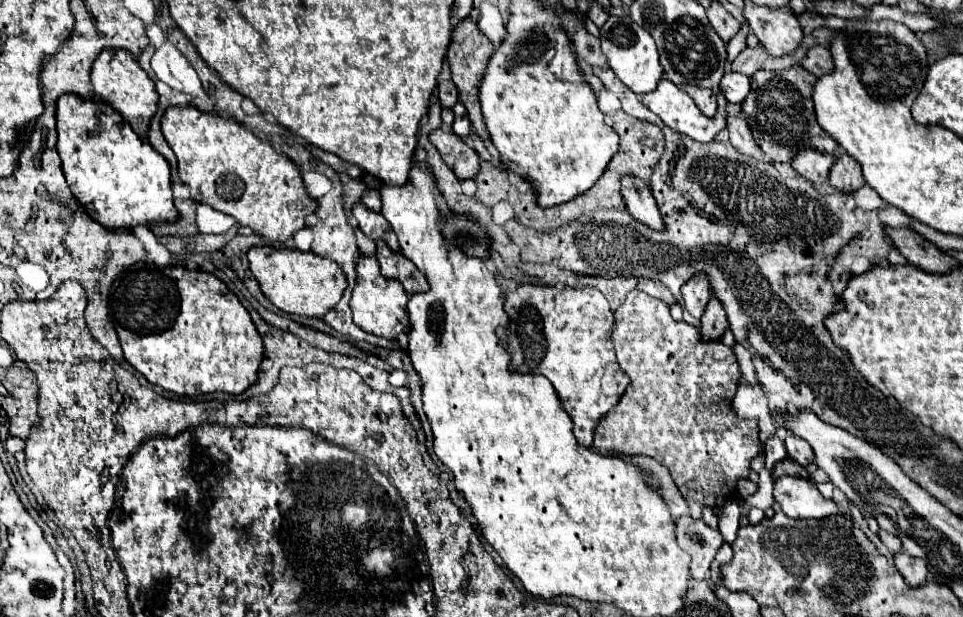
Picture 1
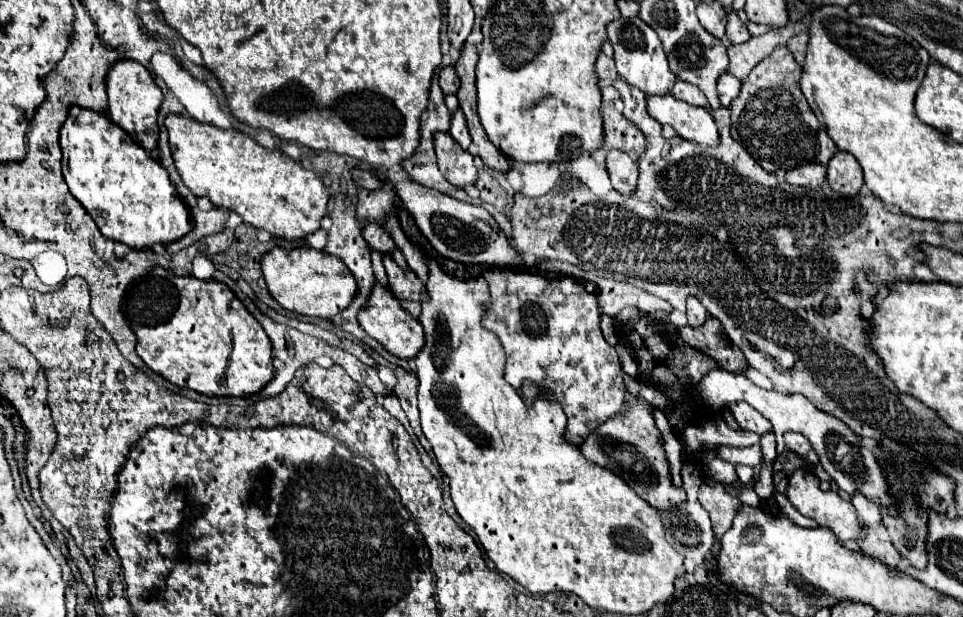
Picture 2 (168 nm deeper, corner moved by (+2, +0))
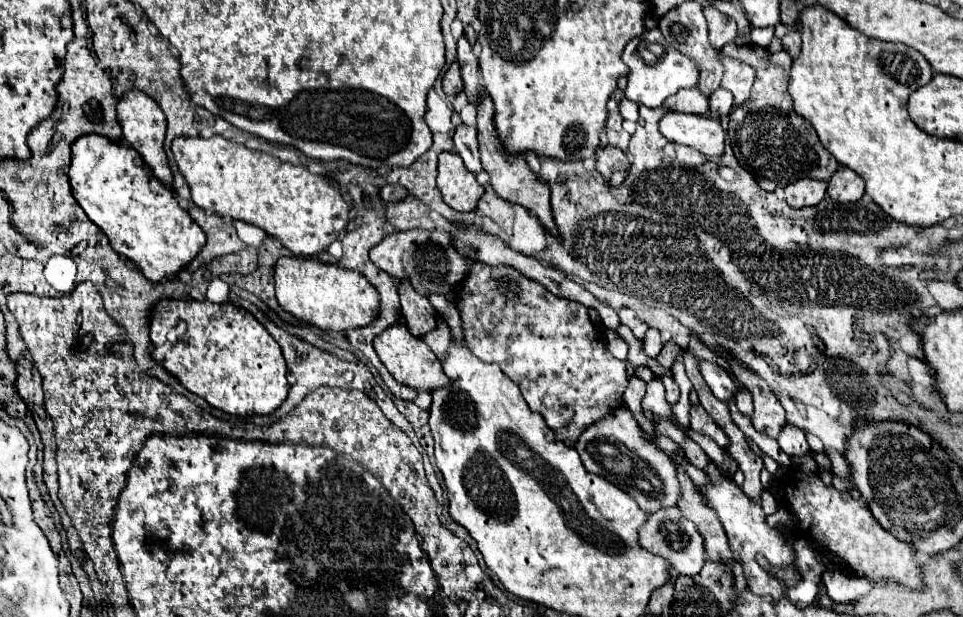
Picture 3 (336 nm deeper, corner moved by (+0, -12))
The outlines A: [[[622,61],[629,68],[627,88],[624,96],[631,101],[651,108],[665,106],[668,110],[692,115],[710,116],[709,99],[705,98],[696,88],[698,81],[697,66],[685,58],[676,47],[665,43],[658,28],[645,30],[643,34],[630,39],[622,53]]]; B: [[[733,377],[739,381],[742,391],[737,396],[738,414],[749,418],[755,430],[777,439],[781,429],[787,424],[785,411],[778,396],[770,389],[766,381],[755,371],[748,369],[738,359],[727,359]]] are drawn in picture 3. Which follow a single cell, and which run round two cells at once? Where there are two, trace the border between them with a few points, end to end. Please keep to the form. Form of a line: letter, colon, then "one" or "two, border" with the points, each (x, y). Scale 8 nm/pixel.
A: two, border (695, 87), (684, 87), (676, 90), (665, 100), (665, 105)
B: two, border (742, 388), (744, 387), (748, 391), (753, 402), (753, 412), (750, 419)

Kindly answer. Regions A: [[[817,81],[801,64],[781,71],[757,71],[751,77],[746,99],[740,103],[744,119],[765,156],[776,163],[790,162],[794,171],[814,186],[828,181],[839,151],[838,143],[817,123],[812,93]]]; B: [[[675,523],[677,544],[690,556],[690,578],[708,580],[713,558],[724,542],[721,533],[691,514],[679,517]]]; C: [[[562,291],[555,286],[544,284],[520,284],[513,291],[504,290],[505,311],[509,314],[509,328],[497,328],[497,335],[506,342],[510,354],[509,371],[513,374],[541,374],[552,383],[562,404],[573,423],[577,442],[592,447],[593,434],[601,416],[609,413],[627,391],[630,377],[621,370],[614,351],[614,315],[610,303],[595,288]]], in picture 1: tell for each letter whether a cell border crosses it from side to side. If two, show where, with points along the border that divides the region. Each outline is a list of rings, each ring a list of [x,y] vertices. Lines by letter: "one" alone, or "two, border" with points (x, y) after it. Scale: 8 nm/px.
A: two, border (834, 154), (824, 153), (813, 147), (804, 147), (789, 161)
B: one
C: one

